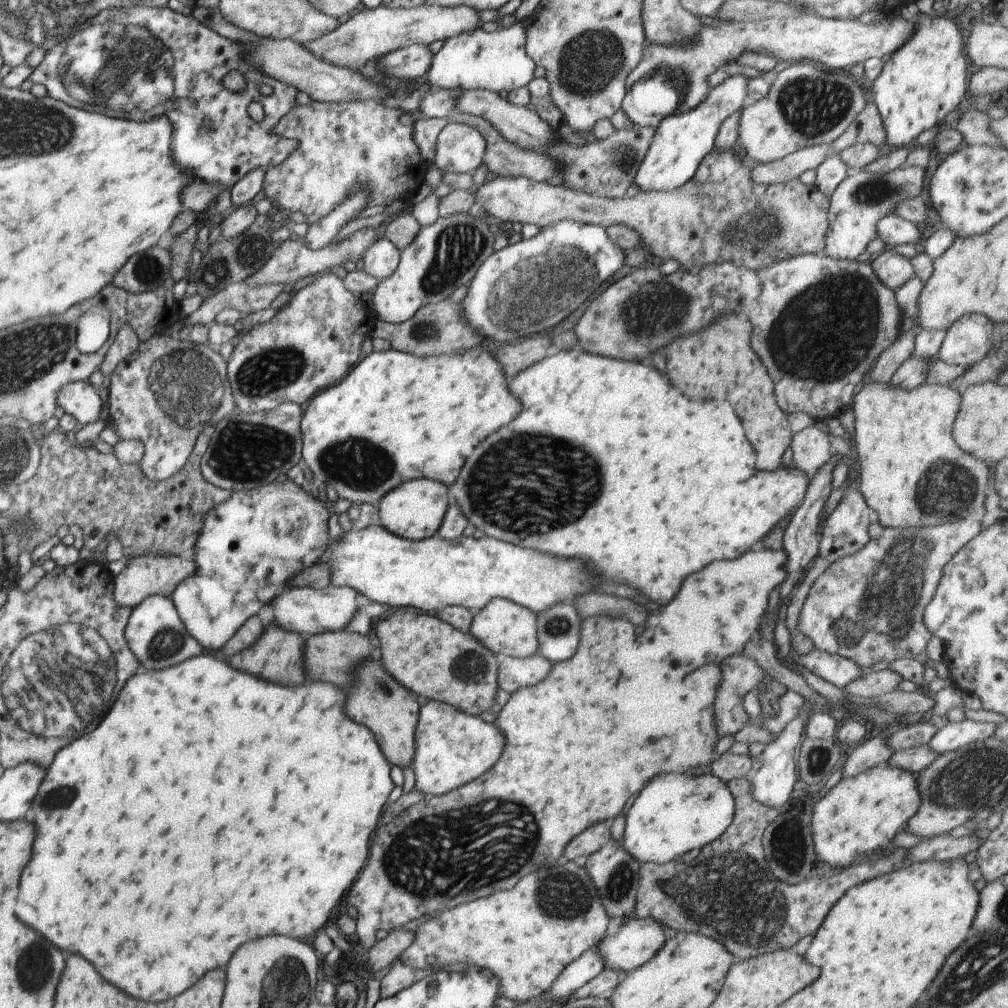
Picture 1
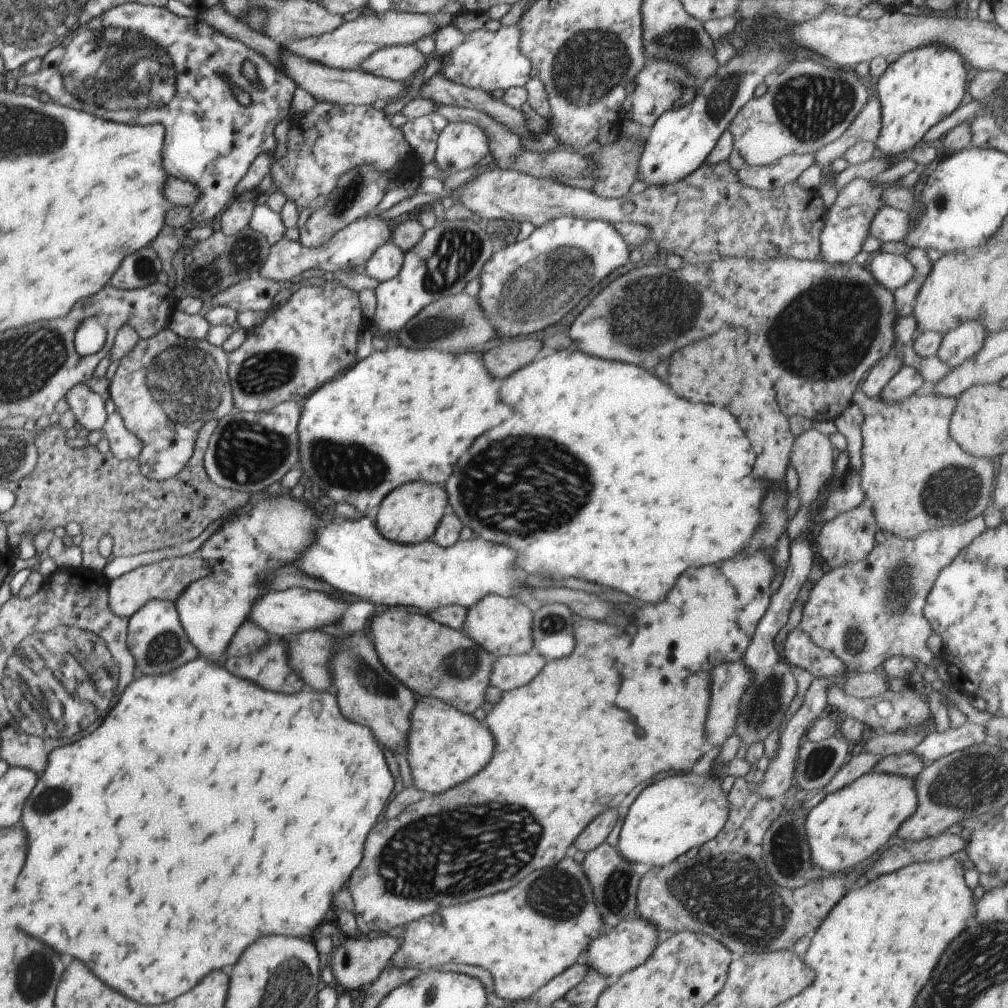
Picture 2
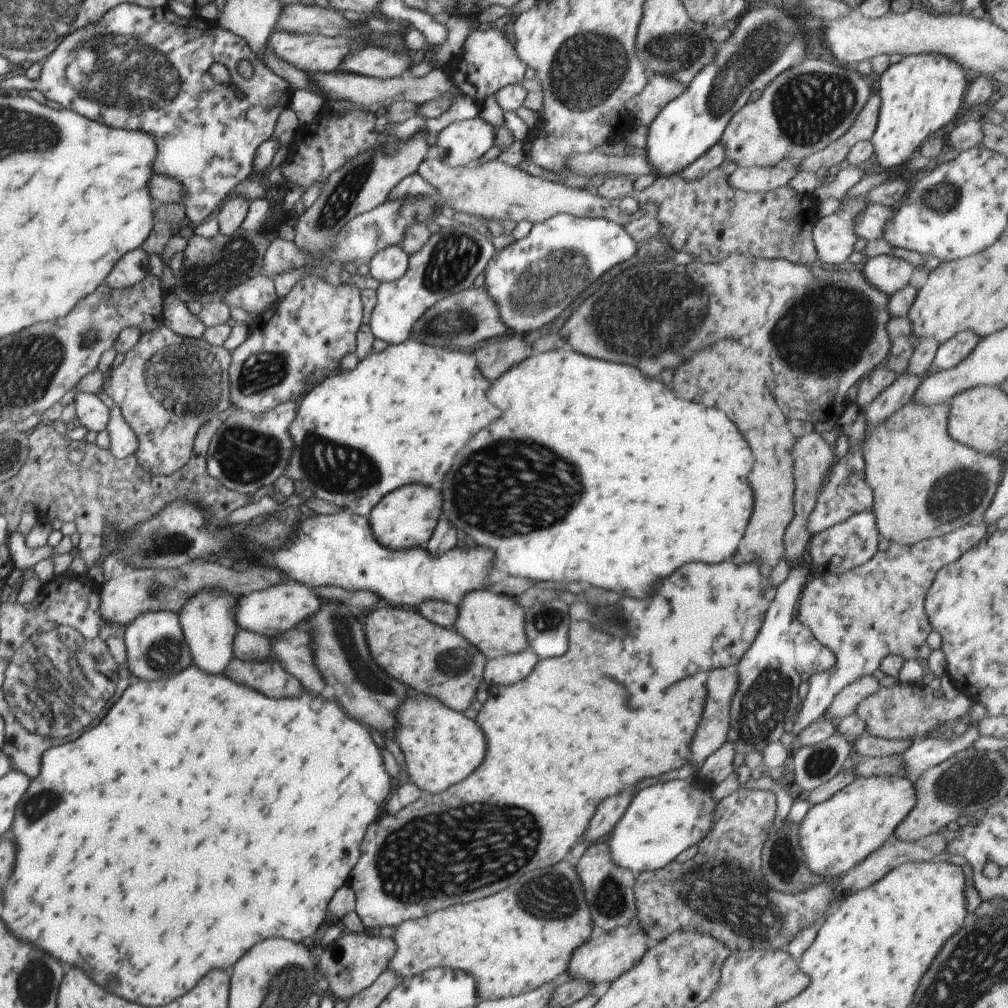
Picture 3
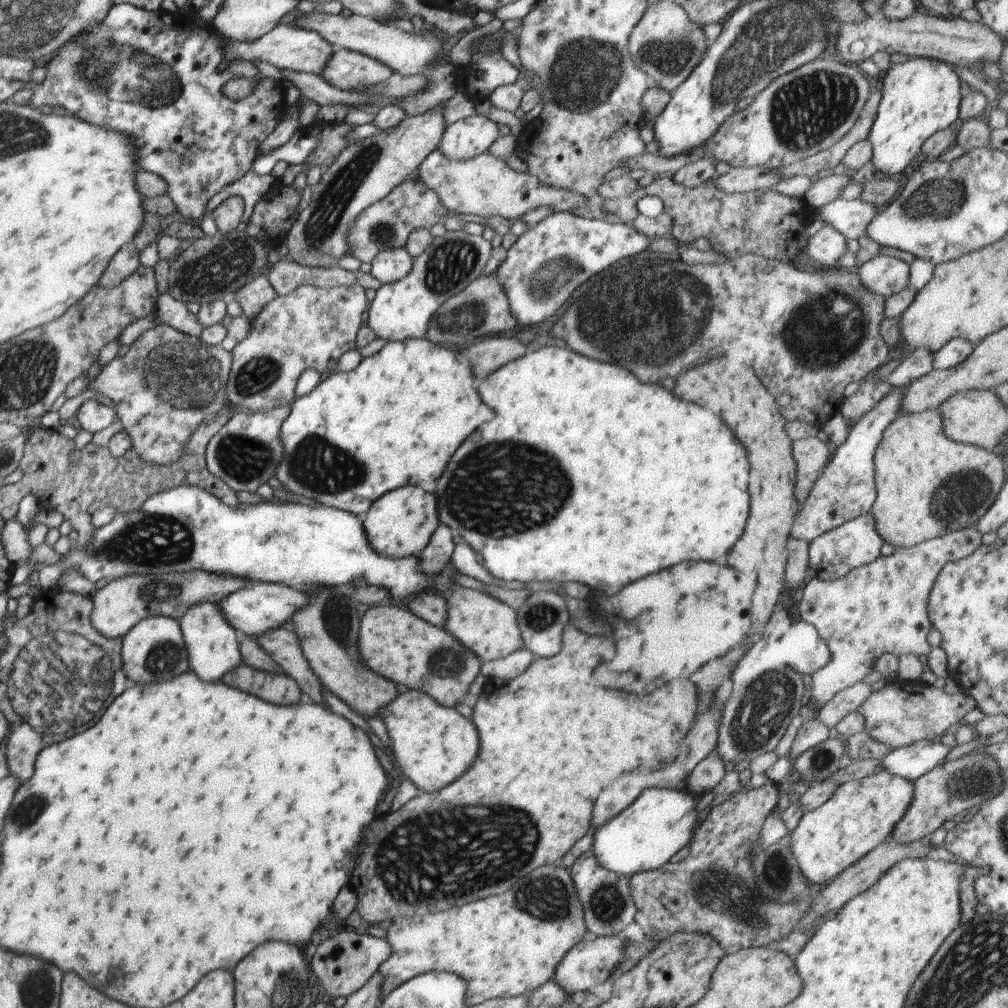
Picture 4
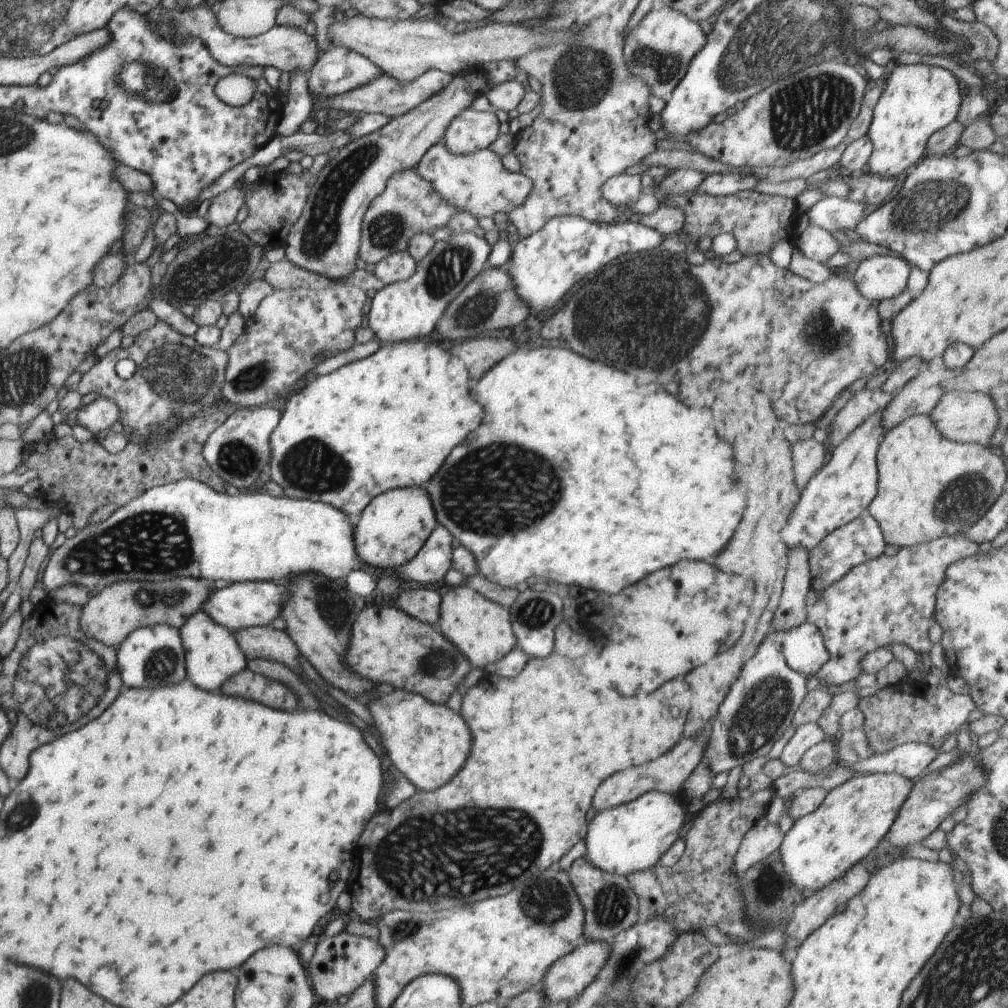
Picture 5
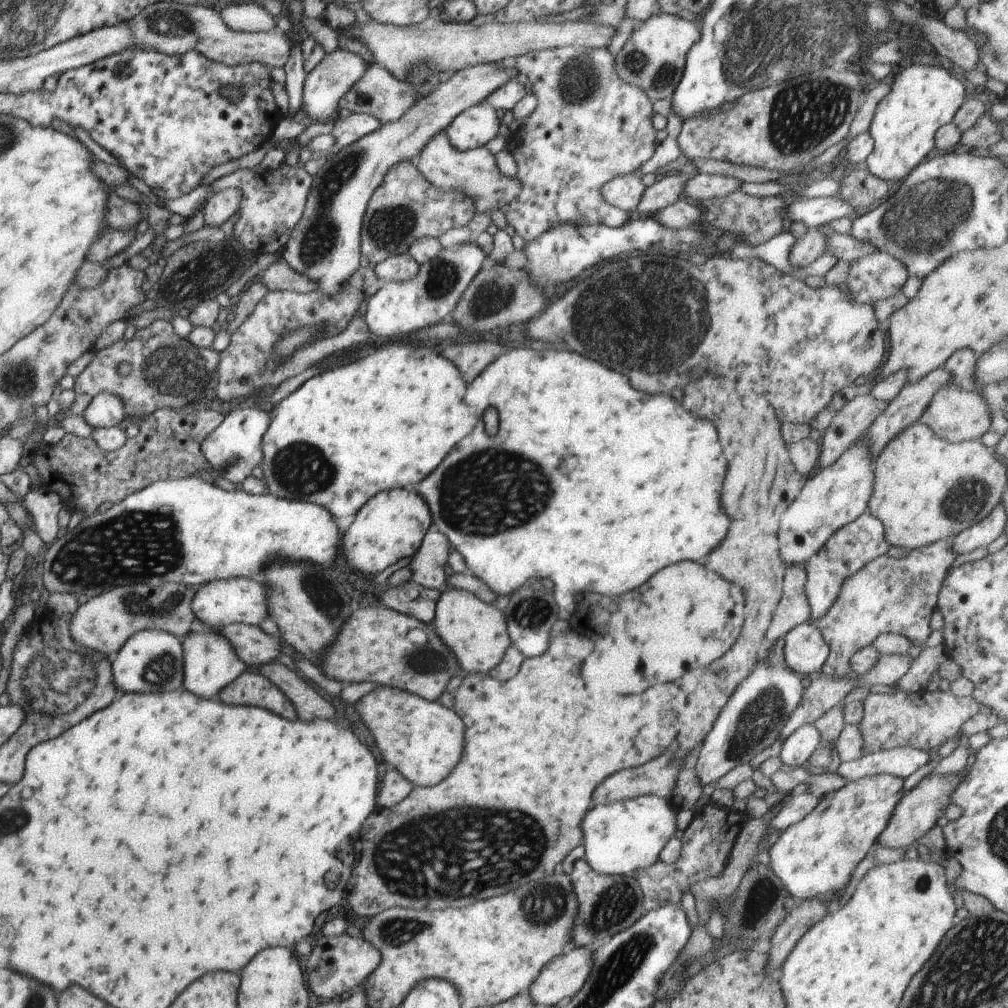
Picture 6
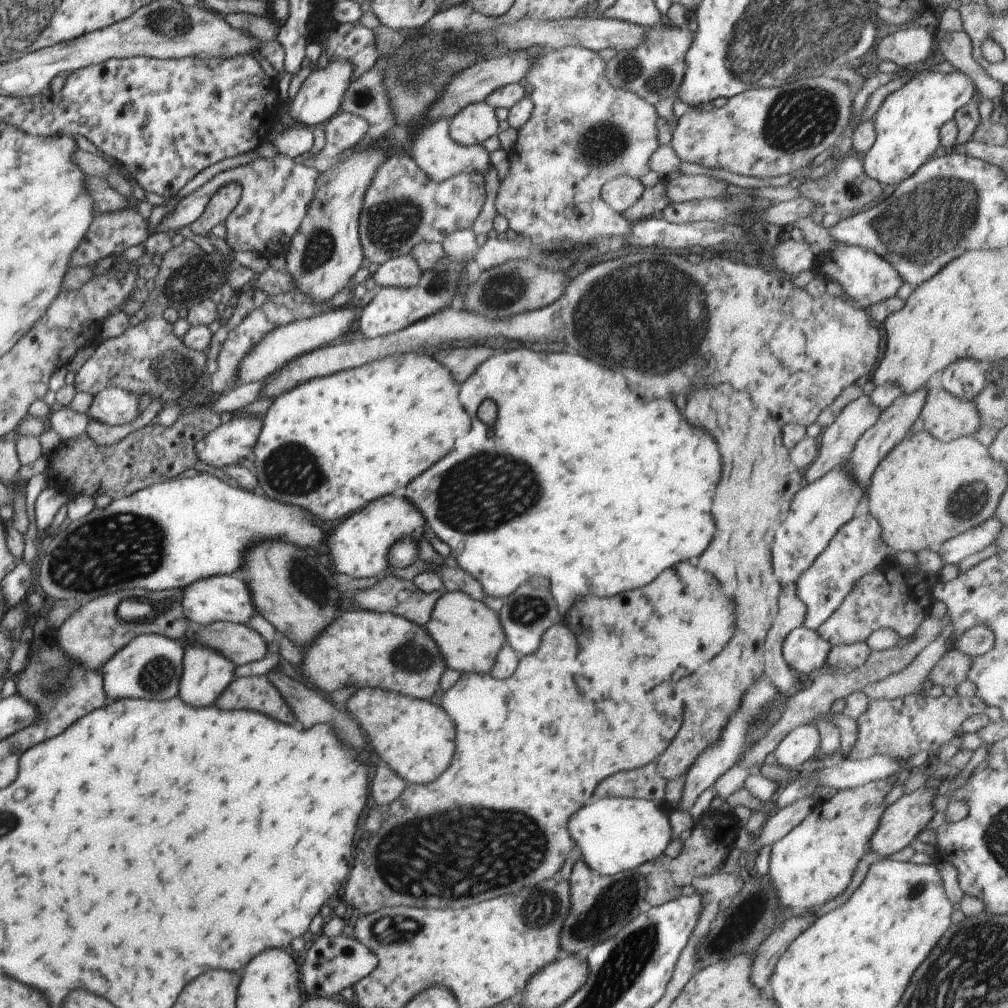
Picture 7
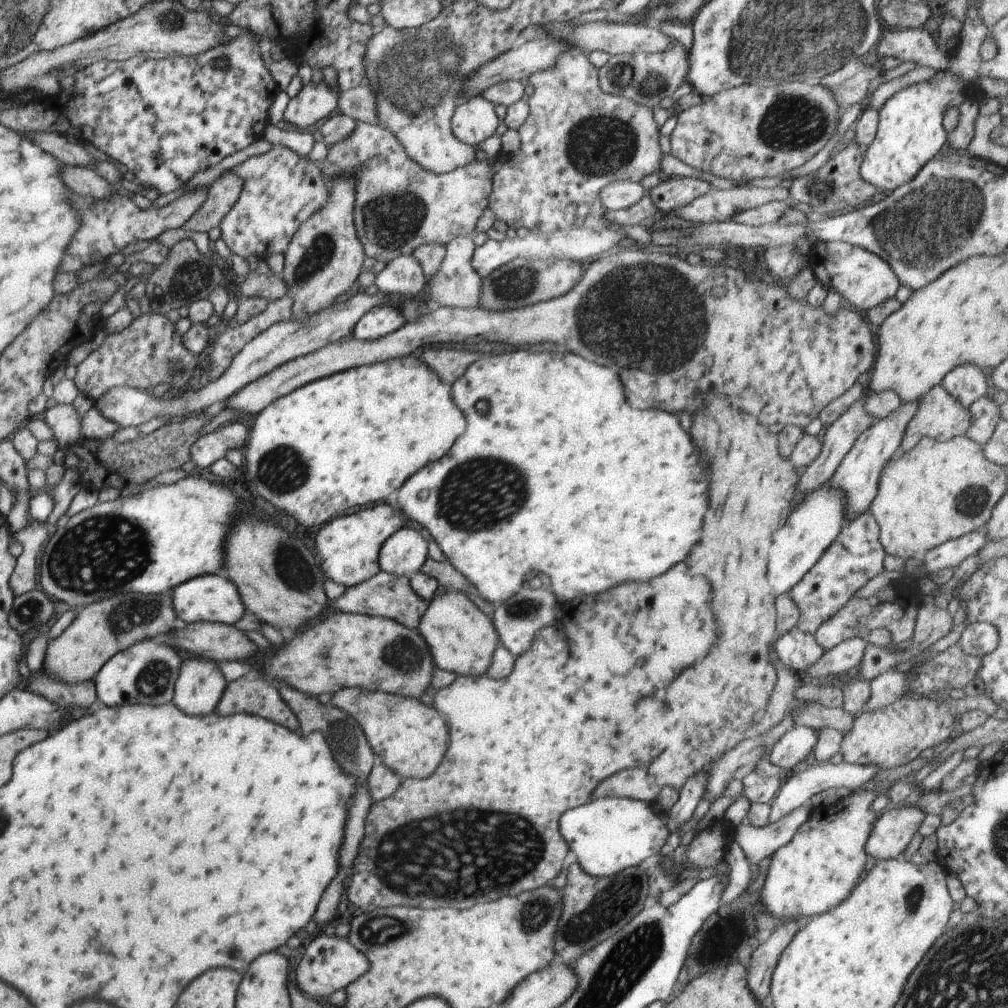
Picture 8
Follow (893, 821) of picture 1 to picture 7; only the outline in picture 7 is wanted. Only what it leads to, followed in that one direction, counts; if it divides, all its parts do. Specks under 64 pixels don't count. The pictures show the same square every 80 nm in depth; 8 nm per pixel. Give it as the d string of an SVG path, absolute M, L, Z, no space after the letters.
M895 777L878 779L856 788L839 790L828 801L816 801L810 814L772 845L768 873L784 908L804 913L814 908L818 910L825 902L836 898L848 888L858 862L870 851L871 838L886 810L884 800L898 782L899 779Z

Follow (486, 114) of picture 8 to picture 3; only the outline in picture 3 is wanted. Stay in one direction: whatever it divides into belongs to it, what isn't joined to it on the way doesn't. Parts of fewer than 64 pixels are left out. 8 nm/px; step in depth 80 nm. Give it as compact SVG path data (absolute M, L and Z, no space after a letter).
M479 116L454 121L437 136L433 155L451 167L465 167L482 158L494 145L495 132Z

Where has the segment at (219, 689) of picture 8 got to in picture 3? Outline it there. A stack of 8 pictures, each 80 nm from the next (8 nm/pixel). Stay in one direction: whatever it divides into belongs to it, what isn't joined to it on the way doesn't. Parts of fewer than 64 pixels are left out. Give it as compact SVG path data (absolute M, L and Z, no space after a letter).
M216 587L202 589L191 596L178 612L180 626L188 643L193 663L201 668L201 671L210 674L224 673L227 664L234 658L233 642L240 629L235 613L239 596L242 595L235 595Z

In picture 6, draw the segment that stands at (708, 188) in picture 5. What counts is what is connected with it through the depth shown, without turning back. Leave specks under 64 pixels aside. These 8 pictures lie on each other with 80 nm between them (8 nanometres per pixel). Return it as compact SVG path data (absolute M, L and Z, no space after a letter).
M695 173L684 185L682 197L692 197L699 201L722 198L738 191L743 184L743 181L734 177Z

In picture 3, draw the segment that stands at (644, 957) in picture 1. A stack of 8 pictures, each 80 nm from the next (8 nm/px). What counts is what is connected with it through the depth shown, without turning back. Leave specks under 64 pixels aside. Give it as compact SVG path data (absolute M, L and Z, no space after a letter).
M630 926L618 927L608 934L604 932L598 938L592 938L581 944L570 959L569 968L566 970L572 979L584 979L591 982L592 986L616 980L623 972L630 970L642 960L647 953L648 936L644 929L632 929Z

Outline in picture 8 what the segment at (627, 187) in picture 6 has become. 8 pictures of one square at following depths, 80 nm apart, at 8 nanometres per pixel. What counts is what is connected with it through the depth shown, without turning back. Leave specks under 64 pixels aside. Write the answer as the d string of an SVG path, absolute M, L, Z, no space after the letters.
M619 180L601 190L601 203L606 212L621 211L636 204L645 194L641 183Z

